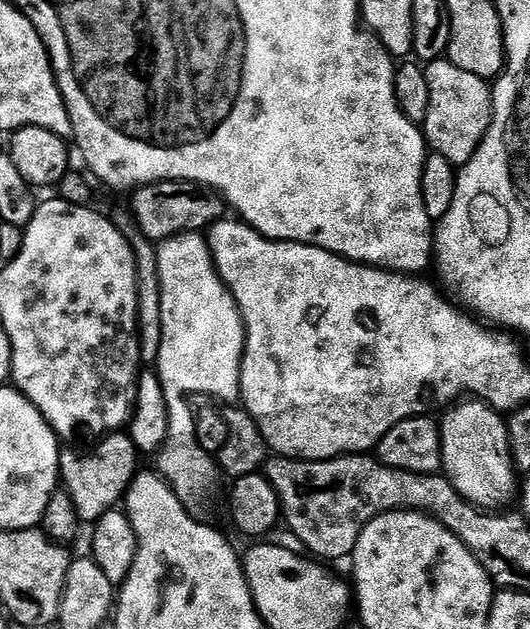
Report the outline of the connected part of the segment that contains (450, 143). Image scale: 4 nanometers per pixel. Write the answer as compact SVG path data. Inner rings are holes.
M446 56L425 63L424 69L428 84L428 116L424 123L427 147L444 156L455 168L467 166L490 129L494 112L491 83L480 76L472 76L472 72L464 72L464 68L456 68Z

